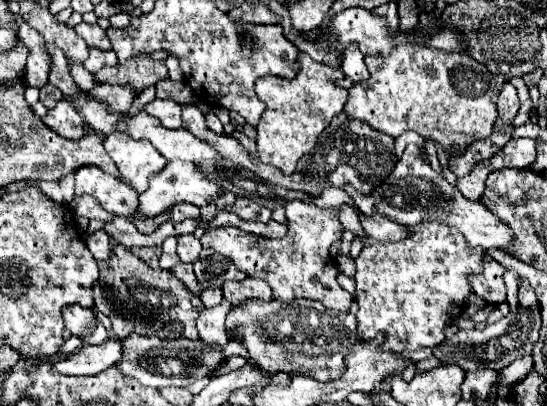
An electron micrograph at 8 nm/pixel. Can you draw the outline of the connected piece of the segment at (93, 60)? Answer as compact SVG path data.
M90 48L90 56L88 56L88 60L84 60L84 68L90 72L98 72L102 66L106 66L106 64L112 66L116 62L118 62L118 58L112 50L100 52L100 48Z

